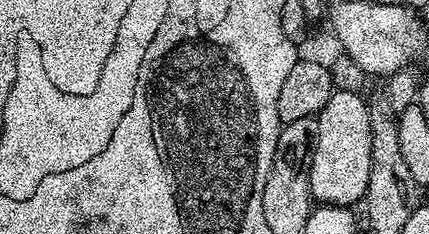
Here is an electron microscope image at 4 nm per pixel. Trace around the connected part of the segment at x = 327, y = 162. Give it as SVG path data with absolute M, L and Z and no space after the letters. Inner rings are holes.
M333 90L330 101L320 110L318 116L318 145L314 145L312 164L310 165L310 189L317 204L329 207L351 208L352 203L359 204L370 185L370 113L369 100L364 100L356 91Z

